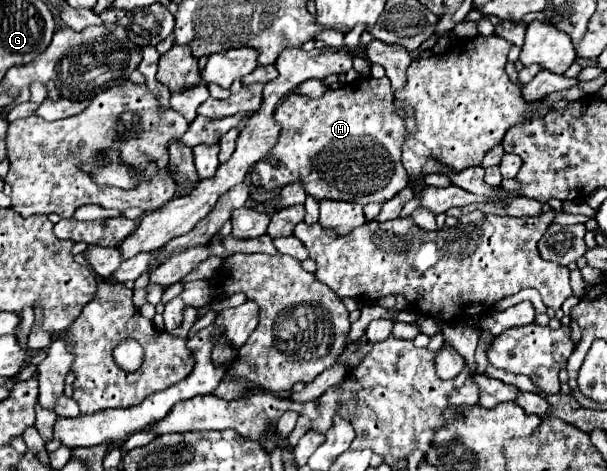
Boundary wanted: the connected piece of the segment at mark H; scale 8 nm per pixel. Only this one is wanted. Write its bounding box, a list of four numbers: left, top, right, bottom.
[254,77,410,205]

